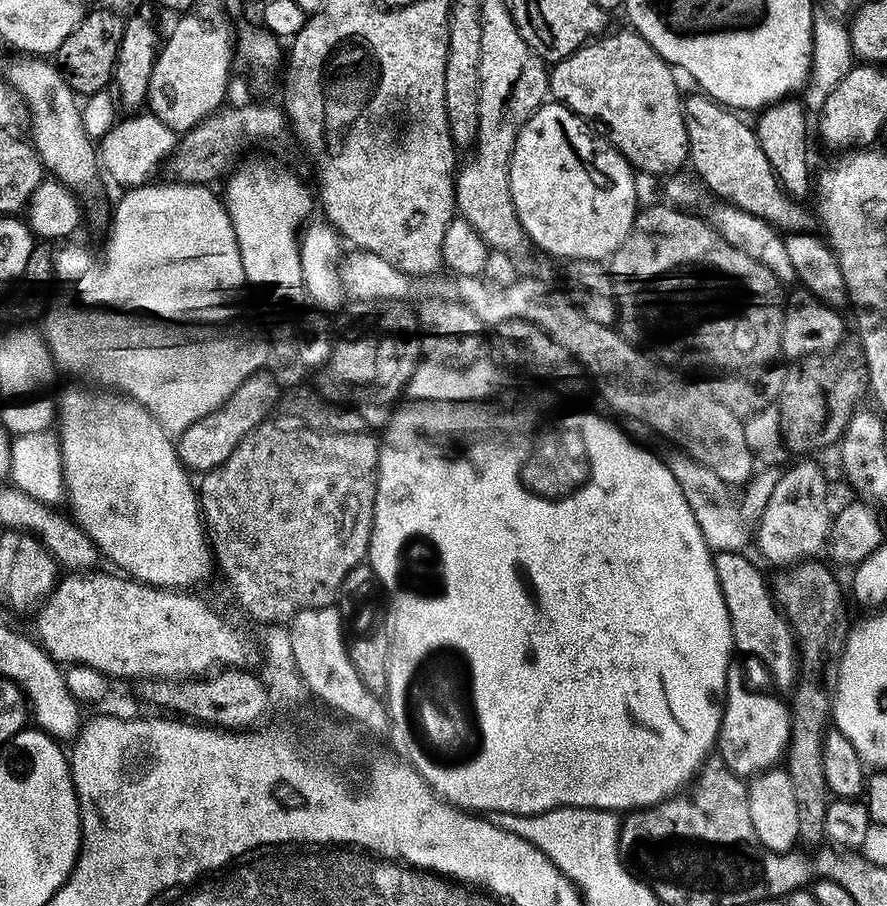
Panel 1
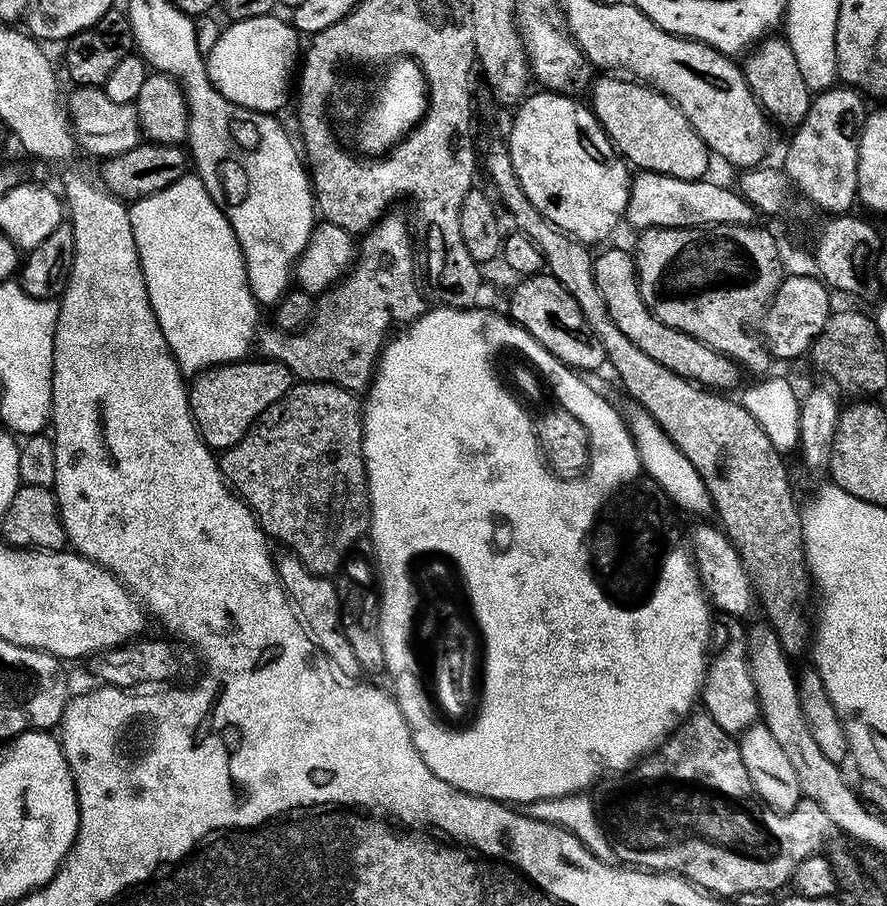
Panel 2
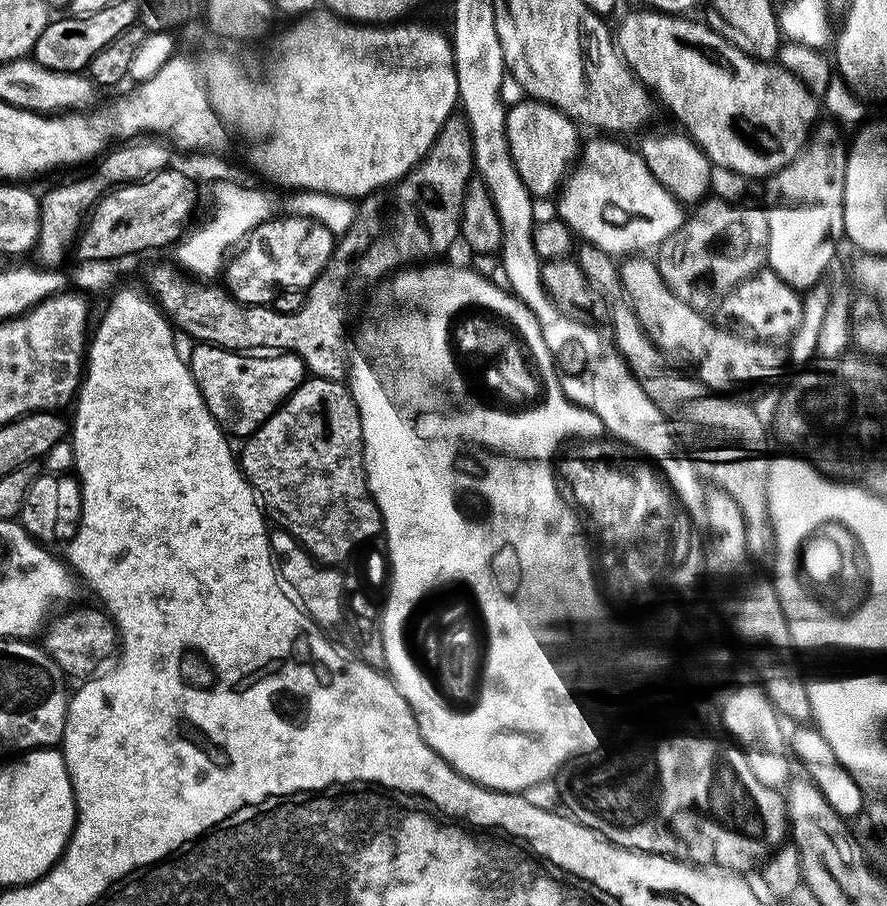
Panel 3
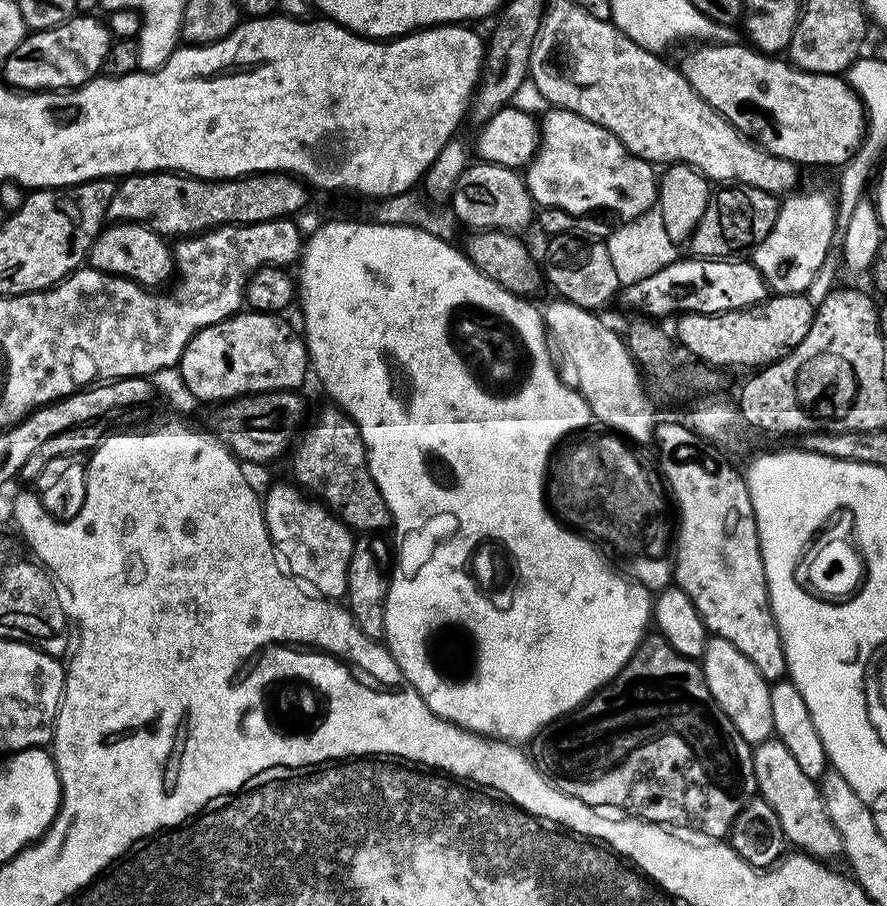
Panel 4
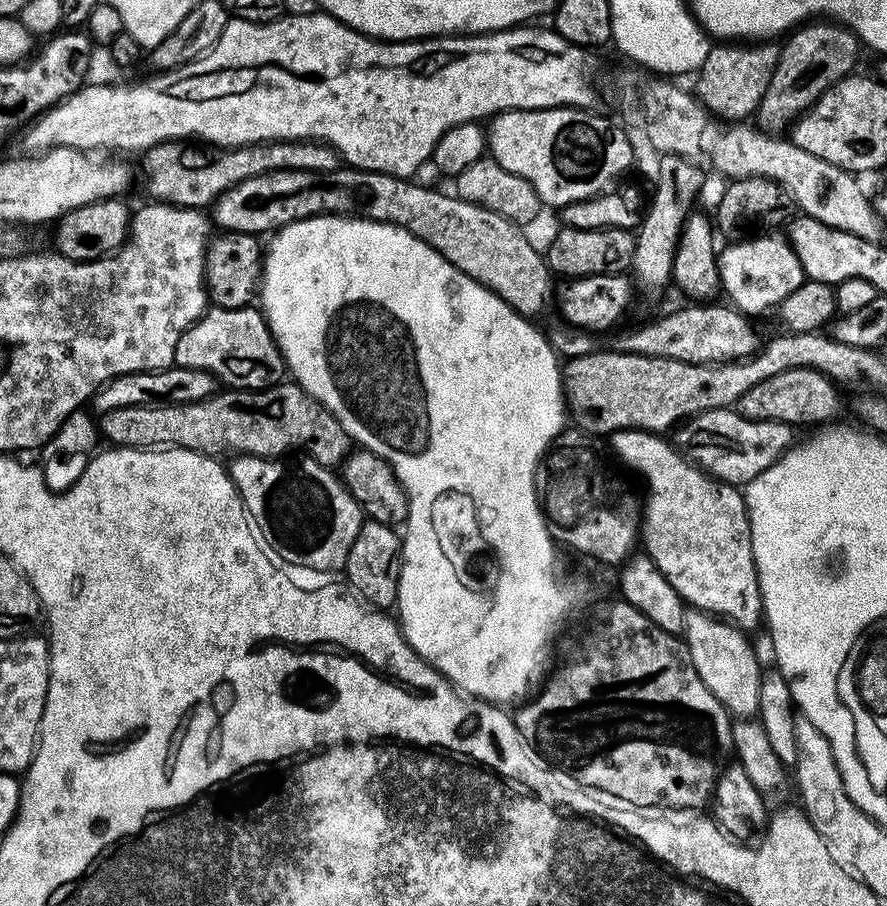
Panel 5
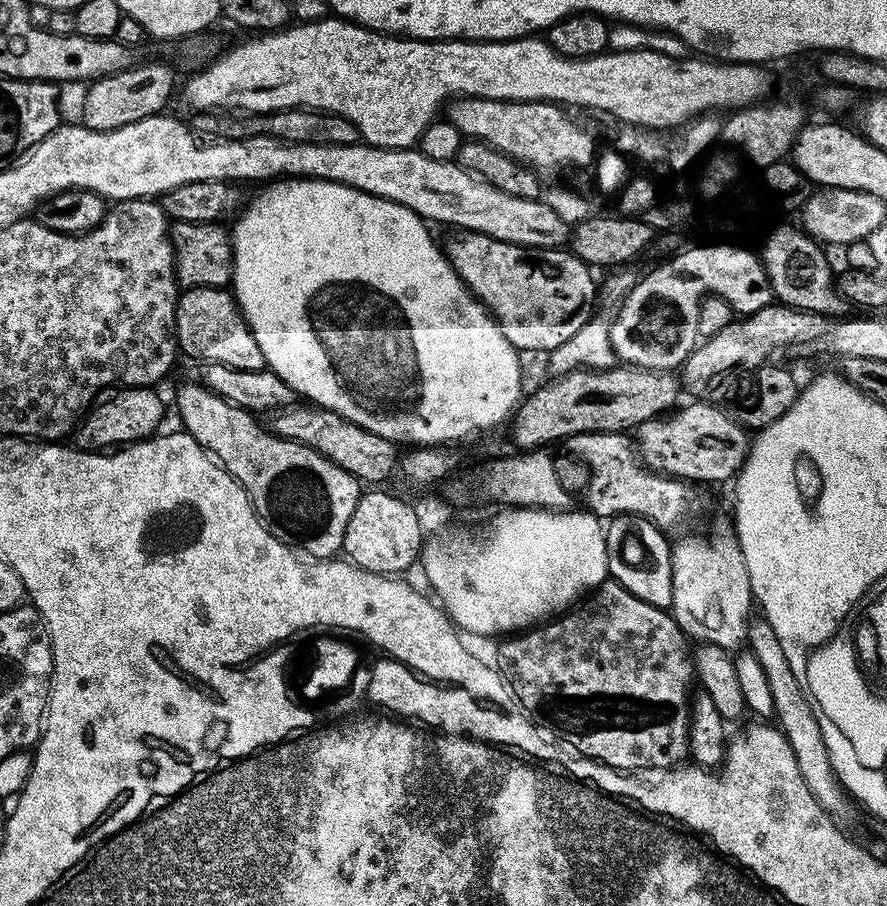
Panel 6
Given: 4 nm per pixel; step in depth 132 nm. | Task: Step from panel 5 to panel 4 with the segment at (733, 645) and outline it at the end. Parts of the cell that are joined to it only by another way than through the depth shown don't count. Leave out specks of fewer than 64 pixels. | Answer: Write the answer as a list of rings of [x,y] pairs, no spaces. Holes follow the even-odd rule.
[[[712,642],[704,649],[702,671],[704,681],[708,683],[710,694],[715,698],[718,707],[724,711],[728,721],[734,725],[741,740],[745,740],[750,746],[760,746],[763,745],[760,744],[763,740],[773,739],[774,720],[771,718],[770,684],[769,681],[761,678],[754,662],[750,662],[750,658],[746,658],[734,646],[723,642]]]

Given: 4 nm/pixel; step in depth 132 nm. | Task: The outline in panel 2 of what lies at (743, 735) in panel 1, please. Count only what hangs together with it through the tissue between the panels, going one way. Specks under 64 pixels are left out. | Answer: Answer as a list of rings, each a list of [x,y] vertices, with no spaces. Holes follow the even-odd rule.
[[[742,627],[728,632],[728,641],[720,648],[716,657],[711,657],[706,668],[706,679],[702,689],[702,708],[722,730],[730,734],[743,734],[751,724],[757,723],[760,704],[756,701],[756,687],[752,672],[748,669],[748,634]]]

